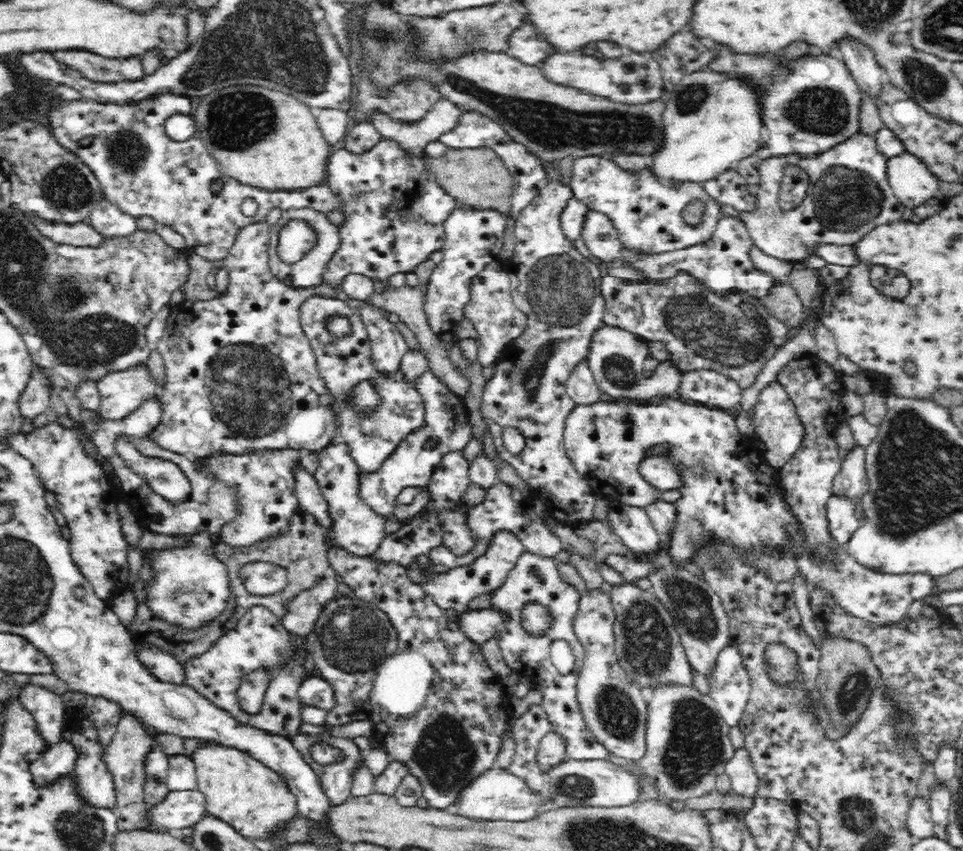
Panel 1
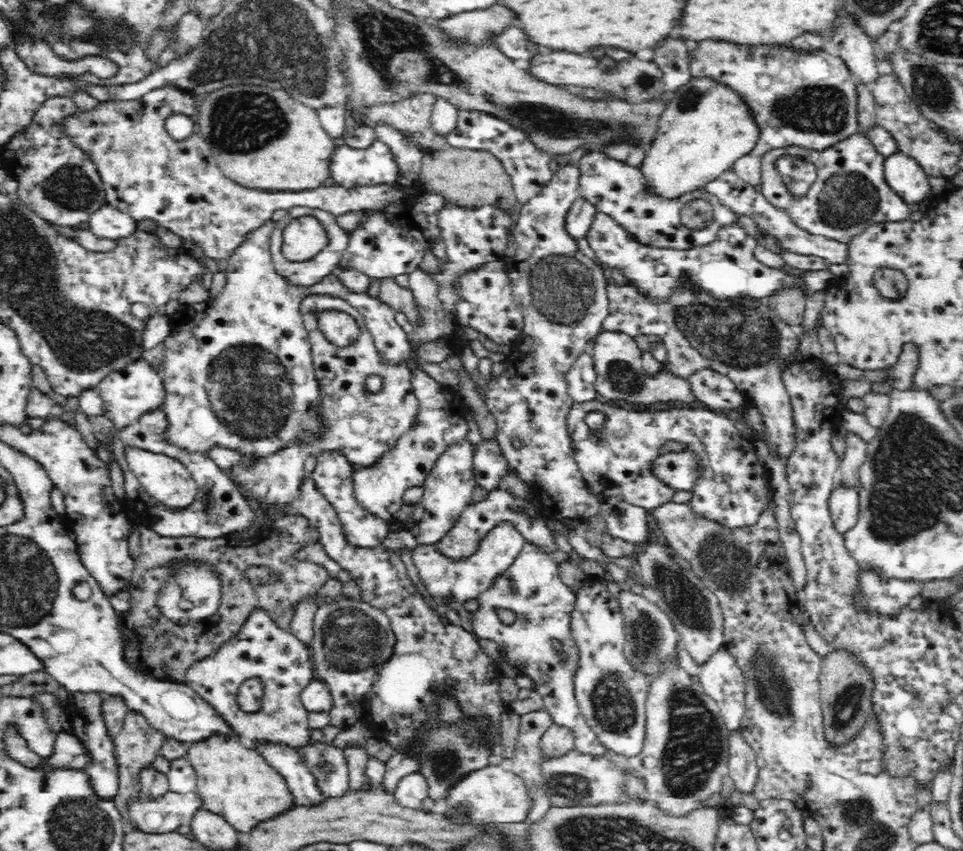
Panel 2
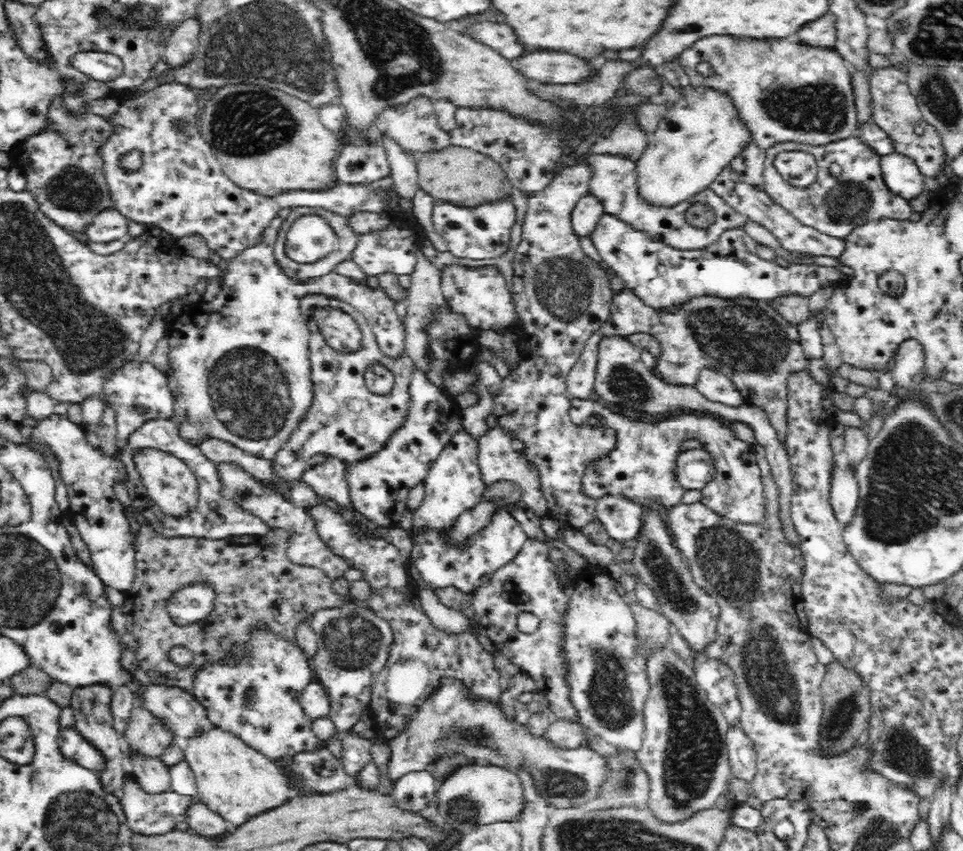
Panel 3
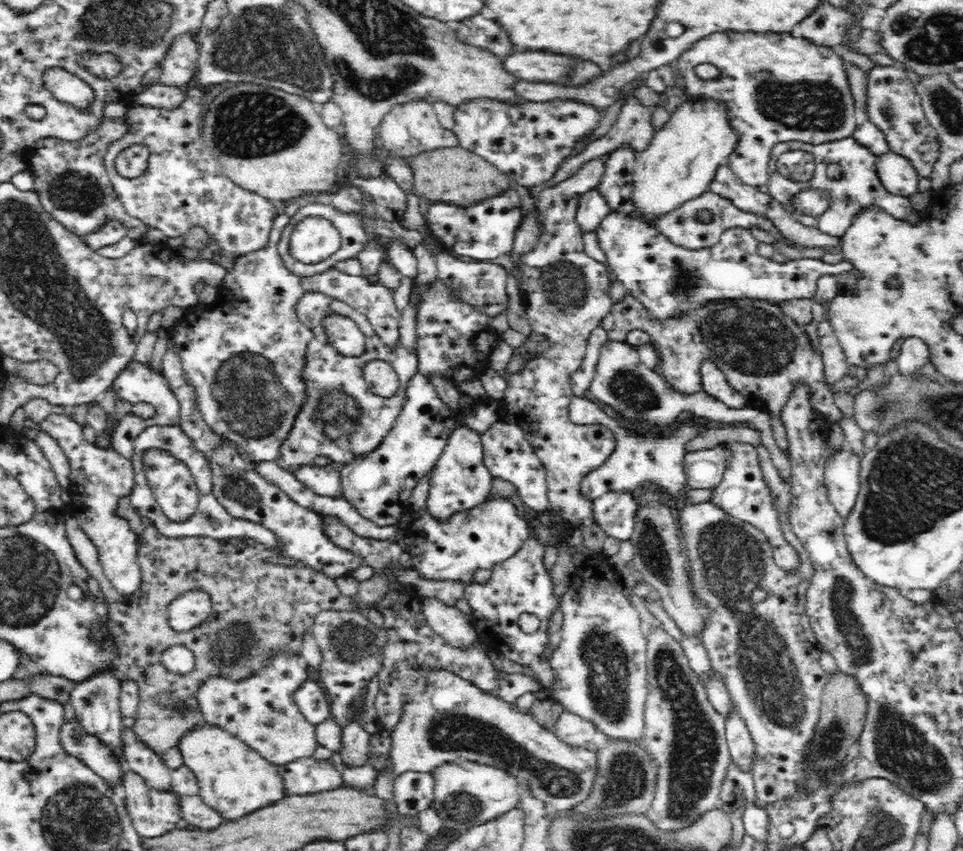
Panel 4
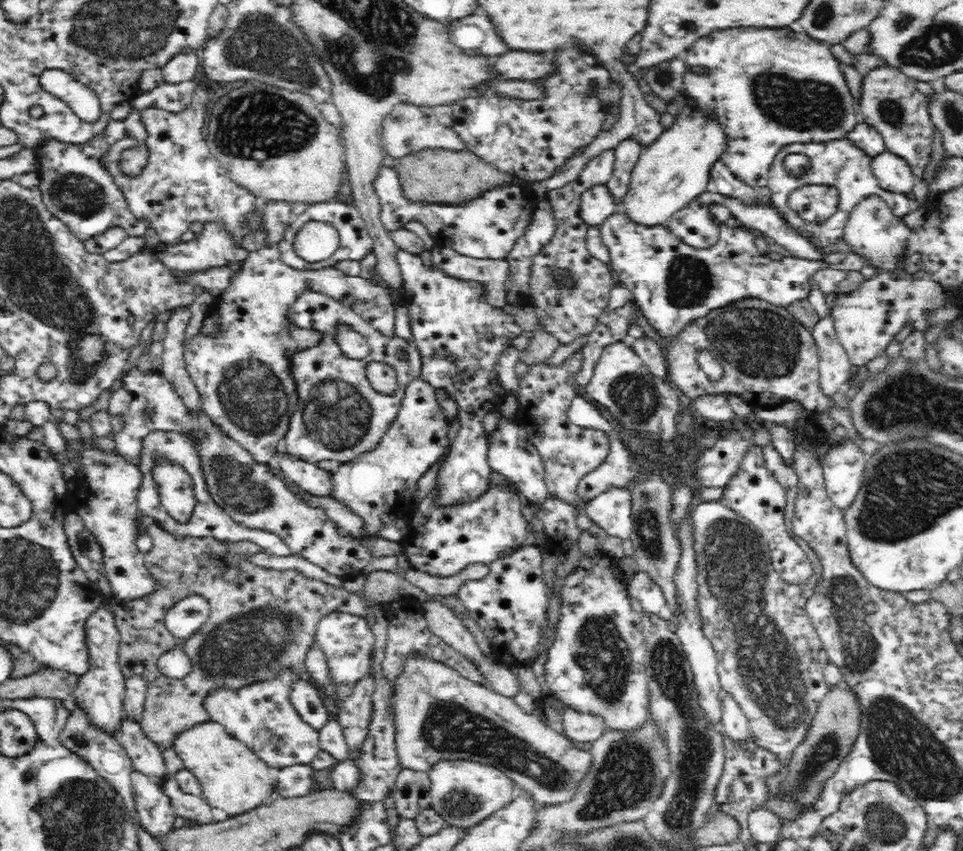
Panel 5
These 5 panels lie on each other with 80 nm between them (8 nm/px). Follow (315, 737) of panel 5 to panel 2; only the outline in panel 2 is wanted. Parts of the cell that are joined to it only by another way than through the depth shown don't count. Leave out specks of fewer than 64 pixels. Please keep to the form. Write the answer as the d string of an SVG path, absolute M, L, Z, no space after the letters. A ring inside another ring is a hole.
M254 610L236 638L226 642L214 656L194 664L186 674L186 683L196 694L199 694L208 705L217 712L217 716L225 722L235 737L251 746L287 746L298 751L302 746L308 746L314 741L310 736L308 714L302 706L302 690L314 679L313 662L310 662L310 652L291 632L278 628L268 614ZM248 678L257 678L261 682L261 706L256 711L245 711L238 704L238 693Z

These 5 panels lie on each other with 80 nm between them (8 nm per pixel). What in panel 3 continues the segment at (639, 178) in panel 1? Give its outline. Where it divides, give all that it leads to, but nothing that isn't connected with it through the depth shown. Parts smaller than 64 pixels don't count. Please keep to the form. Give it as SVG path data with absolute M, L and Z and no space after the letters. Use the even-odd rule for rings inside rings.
M596 154L586 160L594 167L593 182L590 182L590 194L600 199L604 204L604 212L618 216L624 222L646 231L652 237L658 237L665 244L678 248L679 250L698 251L717 242L720 235L726 230L742 228L748 222L748 215L742 214L728 205L725 199L717 195L712 189L708 188L697 196L669 209L656 209L654 206L648 206L639 196L636 186L636 163L625 154ZM694 204L704 204L713 208L716 218L713 224L708 228L697 228L688 224L686 212Z

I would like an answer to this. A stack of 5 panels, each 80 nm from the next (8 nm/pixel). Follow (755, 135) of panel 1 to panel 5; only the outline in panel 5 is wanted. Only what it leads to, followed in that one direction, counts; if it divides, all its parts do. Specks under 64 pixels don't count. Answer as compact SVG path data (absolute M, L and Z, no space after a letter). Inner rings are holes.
M684 106L677 120L642 151L634 165L629 187L621 198L619 212L635 225L647 229L666 226L679 210L706 192L709 170L725 149L725 136L714 117L703 116L693 106Z

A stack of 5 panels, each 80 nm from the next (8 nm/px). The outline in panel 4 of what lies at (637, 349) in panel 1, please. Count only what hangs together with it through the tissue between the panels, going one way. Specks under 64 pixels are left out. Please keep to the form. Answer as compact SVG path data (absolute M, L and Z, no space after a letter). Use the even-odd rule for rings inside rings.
M608 341L600 350L599 359L595 368L590 386L587 388L592 394L592 400L598 400L602 404L608 404L612 410L616 410L622 418L626 418L632 424L650 424L656 428L670 430L672 424L676 424L682 410L688 410L700 418L708 418L715 422L749 425L760 432L762 446L769 448L774 465L783 478L791 478L788 456L784 455L774 438L770 428L770 414L766 410L756 406L746 405L742 410L734 410L718 398L710 394L697 392L694 394L682 394L674 389L659 372L649 369L641 360L638 351L632 345L625 342Z

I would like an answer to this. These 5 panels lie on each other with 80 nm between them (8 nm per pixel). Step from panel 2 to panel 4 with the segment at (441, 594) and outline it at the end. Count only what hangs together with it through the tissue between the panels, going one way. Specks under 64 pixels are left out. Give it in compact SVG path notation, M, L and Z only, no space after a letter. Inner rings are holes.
M488 496L478 506L454 512L450 518L441 520L429 512L429 508L422 507L413 512L413 521L402 531L405 541L406 554L409 557L409 566L414 574L422 574L431 580L462 580L465 584L472 581L471 574L477 568L492 569L502 559L510 558L528 540L530 525L526 517L520 518L514 502L506 496Z

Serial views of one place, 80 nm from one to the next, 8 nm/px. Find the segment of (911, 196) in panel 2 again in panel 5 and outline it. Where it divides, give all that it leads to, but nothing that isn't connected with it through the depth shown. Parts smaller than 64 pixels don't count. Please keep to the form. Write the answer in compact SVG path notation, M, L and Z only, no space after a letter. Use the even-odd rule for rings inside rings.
M884 151L871 158L870 166L878 186L884 190L902 194L912 191L915 174L903 158Z

